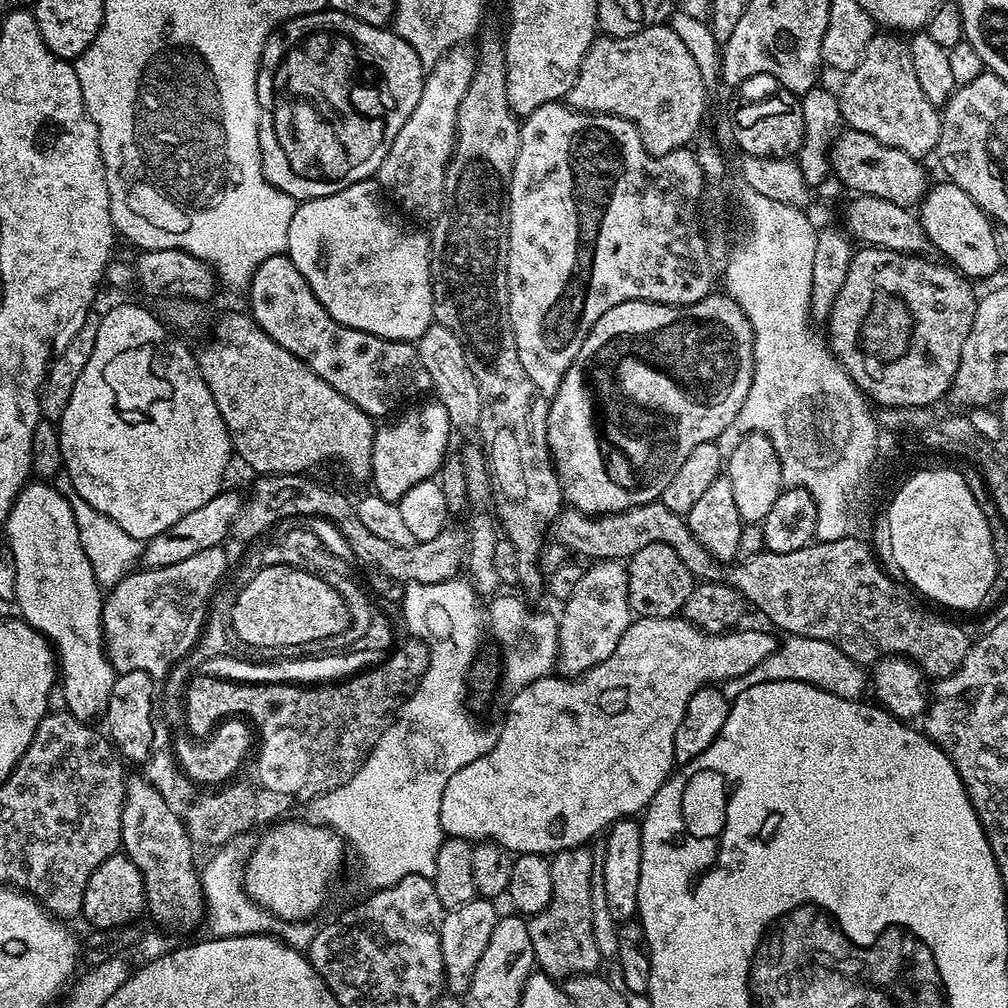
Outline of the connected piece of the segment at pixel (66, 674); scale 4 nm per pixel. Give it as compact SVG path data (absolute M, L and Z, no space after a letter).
M25 483L20 489L12 502L12 509L8 512L8 520L2 526L2 532L8 535L6 546L14 554L16 571L14 604L15 607L20 607L19 615L24 623L42 633L52 645L58 657L59 671L62 673L68 711L79 720L96 722L99 716L101 719L107 713L110 690L118 675L104 652L102 586L94 578L94 570L90 566L90 558L86 558L86 550L82 550L82 542L78 538L78 522L74 522L74 510L70 502L66 502L66 498L62 498L60 491L51 483L32 483Z

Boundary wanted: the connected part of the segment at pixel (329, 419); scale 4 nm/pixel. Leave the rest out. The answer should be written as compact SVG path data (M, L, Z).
M228 312L216 324L216 337L201 352L195 353L196 364L202 378L222 414L222 422L228 431L233 453L244 464L249 464L256 474L266 476L291 476L308 474L315 464L323 460L337 460L356 480L367 481L372 474L372 447L377 425L373 417L361 412L334 386L330 386L314 370L310 370L290 350L278 346L257 326L251 315Z

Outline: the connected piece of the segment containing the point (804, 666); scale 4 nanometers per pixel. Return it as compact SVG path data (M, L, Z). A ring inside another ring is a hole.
M785 635L783 639L777 643L770 658L758 662L758 666L754 666L754 670L736 676L732 680L723 681L722 691L729 702L736 700L738 694L742 694L742 690L750 690L750 686L758 686L775 680L797 680L798 682L813 684L827 692L855 693L852 692L856 688L855 680L863 678L865 669L849 660L847 656L841 656L838 646L825 640L806 638L805 636ZM840 672L845 672L845 681L840 680Z

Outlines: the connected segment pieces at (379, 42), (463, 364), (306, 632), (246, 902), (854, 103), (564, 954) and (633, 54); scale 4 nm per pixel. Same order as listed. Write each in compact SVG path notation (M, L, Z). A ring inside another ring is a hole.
M312 10L307 14L295 16L293 20L285 20L275 30L269 31L268 40L264 43L264 53L260 59L260 69L256 75L256 93L258 94L258 110L260 111L258 142L260 143L264 177L279 192L284 192L298 202L317 200L323 196L334 194L338 190L346 190L346 186L359 180L375 177L377 170L382 166L382 158L386 158L394 138L398 138L398 130L402 130L402 126L410 118L414 106L418 106L418 98L424 89L424 76L420 60L414 54L410 42L402 39L399 32L370 26L358 18L350 18L341 12L316 11Z
M433 323L420 339L415 341L418 354L422 358L422 366L426 366L426 374L430 374L431 391L436 392L435 399L446 406L446 414L450 414L453 429L475 429L480 422L480 395L478 382L468 365L466 350L462 342L446 326Z
M278 564L262 567L237 594L230 627L235 639L250 647L294 646L343 637L351 622L348 603L323 575L291 564Z
M251 835L236 836L232 840L221 843L211 853L208 865L203 865L200 872L200 885L204 887L204 903L206 905L206 928L213 937L222 936L275 936L283 940L291 948L303 949L312 939L313 925L308 922L281 920L273 912L258 907L248 896L244 888L244 865L248 855L252 853L254 840Z
M888 30L877 31L870 38L862 62L843 77L844 85L838 89L840 119L851 131L870 134L886 146L924 158L940 141L940 112L922 94L908 45L899 38Z
M588 846L579 848L567 848L555 853L550 860L550 878L554 882L554 890L550 894L550 902L546 910L542 910L537 916L528 920L530 930L530 946L534 946L534 958L536 968L543 975L552 977L557 982L563 982L570 976L587 976L595 973L596 968L602 963L602 957L598 950L598 942L594 942L594 922L590 910L590 890L592 889L592 860L593 849Z
M653 22L633 36L604 36L593 40L590 50L582 58L578 78L566 97L568 107L575 108L577 112L617 116L631 122L642 138L644 149L651 156L665 156L691 145L701 131L700 123L704 120L704 76L700 73L701 61L686 50L685 43L667 23L660 23Z

